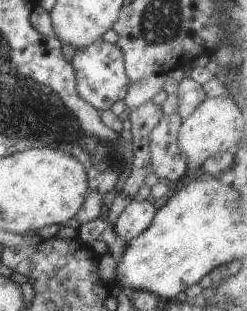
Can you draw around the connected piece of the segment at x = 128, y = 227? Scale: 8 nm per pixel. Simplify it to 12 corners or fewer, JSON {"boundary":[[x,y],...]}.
{"boundary":[[131,199],[115,221],[125,243],[149,226],[155,207]]}

